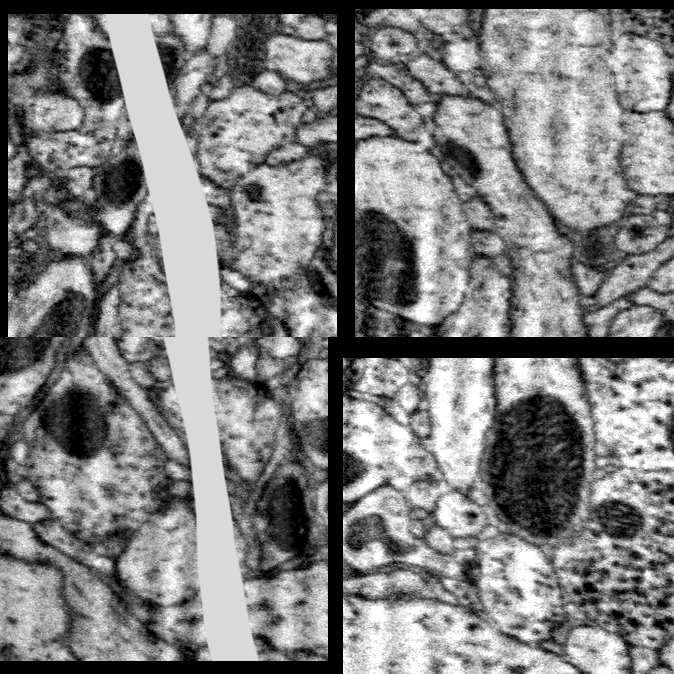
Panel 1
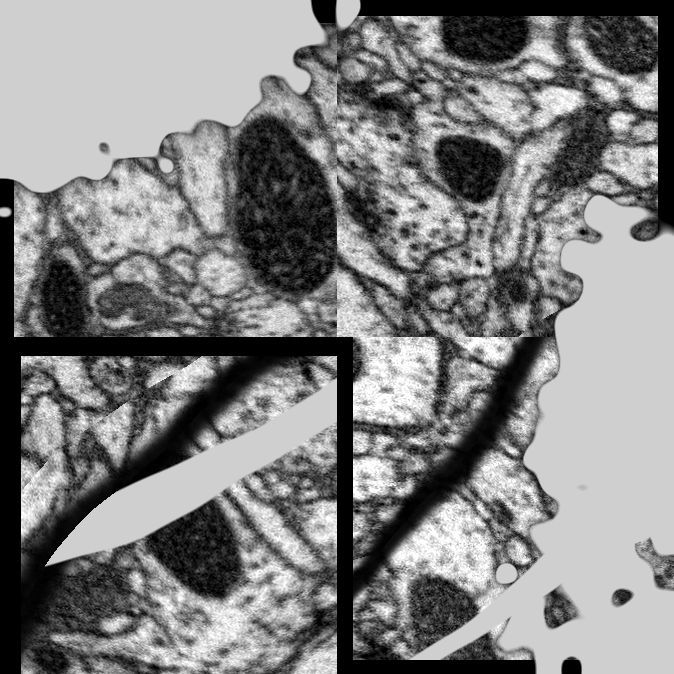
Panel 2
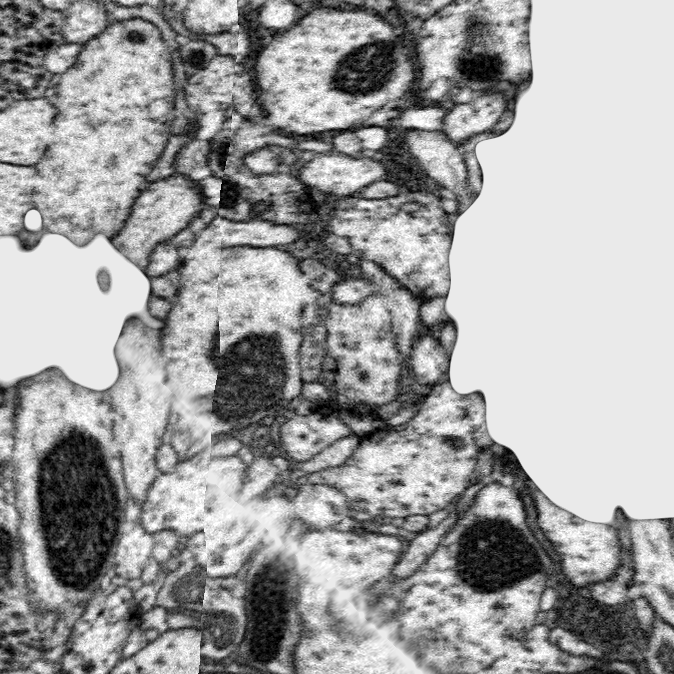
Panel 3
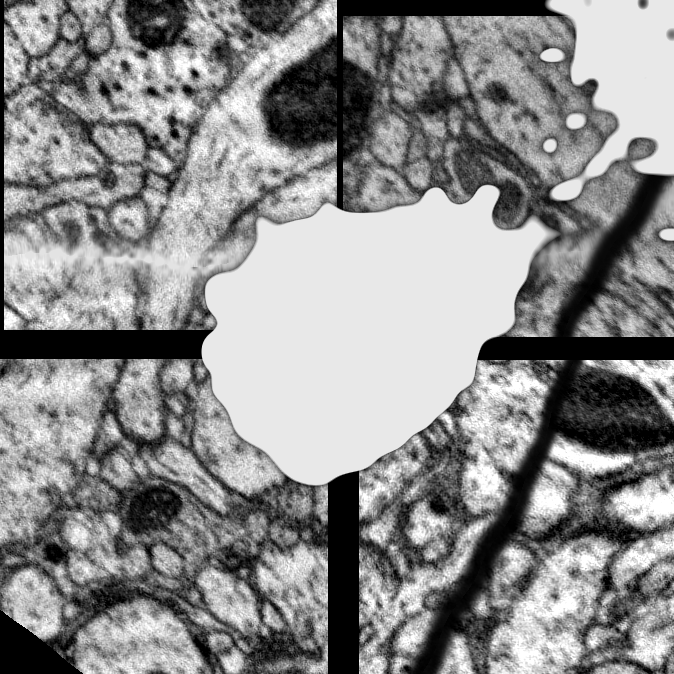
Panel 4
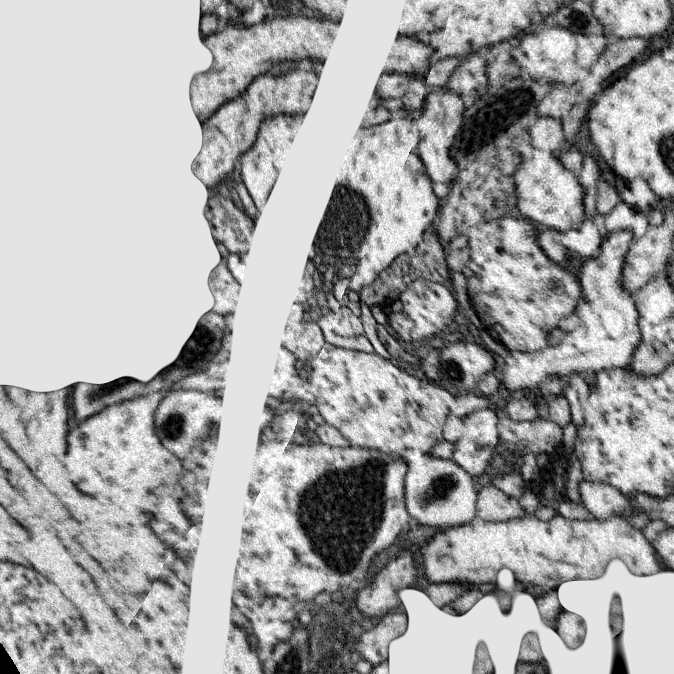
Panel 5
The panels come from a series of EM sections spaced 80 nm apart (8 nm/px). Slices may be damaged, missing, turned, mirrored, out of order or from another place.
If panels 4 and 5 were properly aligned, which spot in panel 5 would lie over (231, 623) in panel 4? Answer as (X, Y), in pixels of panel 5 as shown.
(586, 208)

